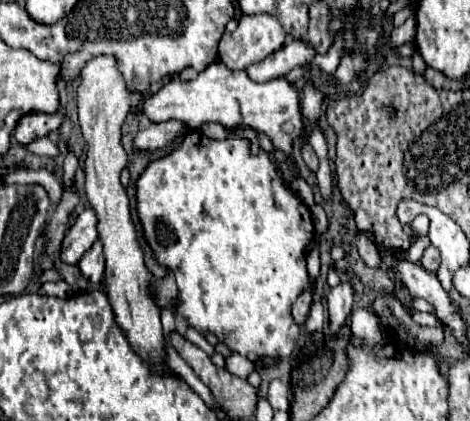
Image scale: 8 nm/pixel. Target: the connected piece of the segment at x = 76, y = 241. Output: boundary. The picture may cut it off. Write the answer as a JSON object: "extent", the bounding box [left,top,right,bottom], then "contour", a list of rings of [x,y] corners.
{"extent":[60,208,96,264],"contour":[[[86,208],[82,214],[76,216],[74,224],[66,230],[60,248],[60,260],[66,264],[78,264],[82,254],[94,244],[96,238],[96,214],[92,208]]]}

